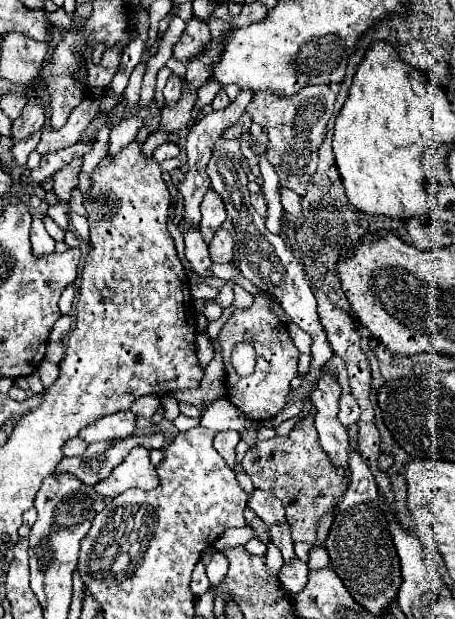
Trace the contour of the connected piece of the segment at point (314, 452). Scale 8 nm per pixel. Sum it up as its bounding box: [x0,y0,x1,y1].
[241,417,347,543]

